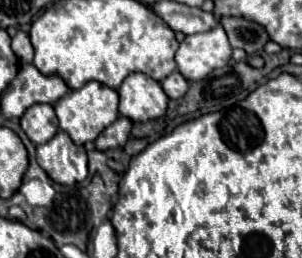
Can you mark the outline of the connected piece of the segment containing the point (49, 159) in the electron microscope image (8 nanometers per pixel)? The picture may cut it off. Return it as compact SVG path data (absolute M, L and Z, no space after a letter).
M65 131L37 147L37 163L59 185L75 185L87 179L87 153Z

